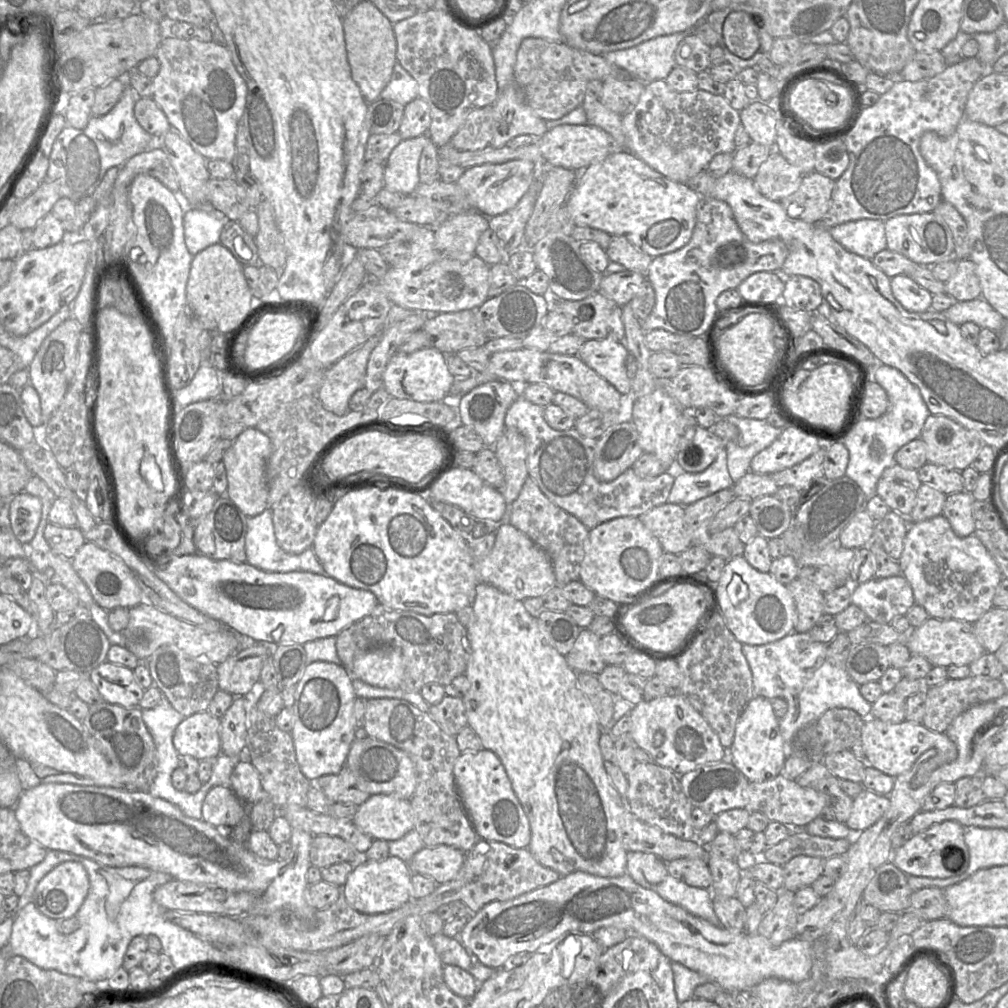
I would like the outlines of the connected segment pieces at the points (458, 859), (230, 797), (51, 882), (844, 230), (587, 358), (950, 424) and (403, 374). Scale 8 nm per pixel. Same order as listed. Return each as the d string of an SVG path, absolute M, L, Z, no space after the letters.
M447 845L423 847L416 852L408 866L412 873L432 879L437 885L456 878L465 859L465 854Z
M215 786L202 803L202 819L214 827L233 828L247 815L247 809L230 786Z
M66 861L57 865L38 883L32 903L40 913L51 919L69 919L78 913L89 887L84 866Z
M861 219L848 221L833 226L829 229L832 238L847 251L872 260L873 257L884 249L887 249L885 234L885 221L879 219Z
M611 339L585 340L576 354L588 367L604 378L624 397L631 396L631 383L627 375L627 350L621 341Z
M930 414L922 428L927 462L963 471L972 465L982 446L981 437L944 415Z
M429 346L413 353L395 353L384 371L383 387L395 398L434 402L449 395L456 380L448 369L445 354Z

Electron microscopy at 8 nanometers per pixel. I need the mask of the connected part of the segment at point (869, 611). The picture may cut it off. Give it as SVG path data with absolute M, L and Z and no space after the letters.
M902 574L886 578L873 577L865 583L851 586L851 603L862 609L870 621L890 624L894 617L906 615L916 603L912 588Z

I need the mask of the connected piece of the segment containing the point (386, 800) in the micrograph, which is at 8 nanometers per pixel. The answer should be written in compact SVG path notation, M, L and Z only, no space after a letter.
M387 794L371 795L358 806L352 822L371 838L394 841L414 828L409 799Z

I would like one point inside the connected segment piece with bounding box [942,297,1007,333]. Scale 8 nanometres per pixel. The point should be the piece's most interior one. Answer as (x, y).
(979, 311)

